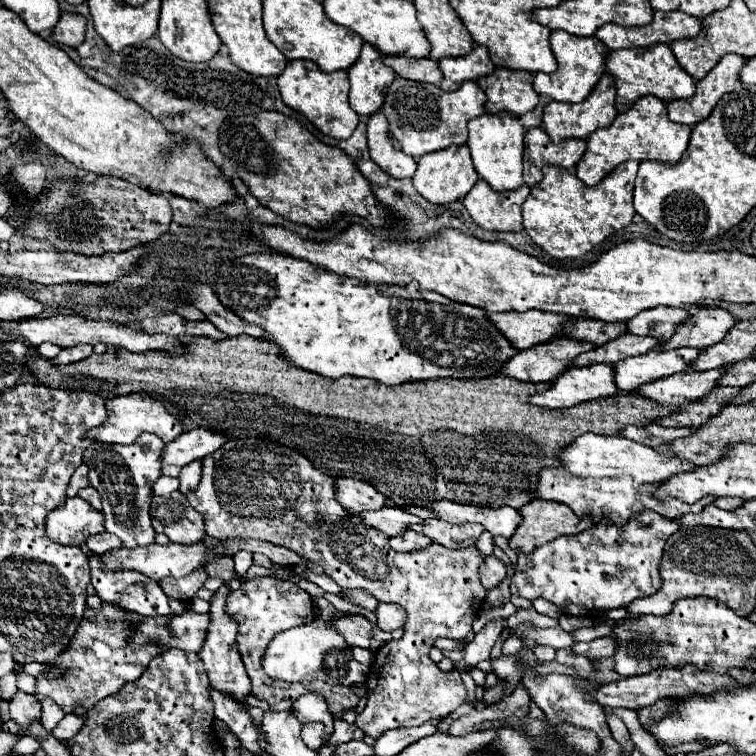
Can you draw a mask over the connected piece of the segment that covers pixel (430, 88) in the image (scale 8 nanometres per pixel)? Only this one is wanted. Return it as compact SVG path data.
M395 77L385 95L381 111L389 121L391 135L401 143L403 153L419 159L427 153L447 149L449 145L467 143L467 121L485 113L483 105L485 105L485 93L479 89L479 101L477 101L475 81L465 81L457 91L445 93L441 87L431 83L417 83Z

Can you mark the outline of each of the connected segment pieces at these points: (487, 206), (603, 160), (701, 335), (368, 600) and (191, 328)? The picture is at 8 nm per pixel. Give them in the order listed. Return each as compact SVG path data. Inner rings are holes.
M479 179L471 193L465 195L463 205L473 221L485 231L521 231L521 207L527 195L527 185L509 193L497 193L483 179Z
M645 95L639 101L635 101L635 105L629 111L619 113L617 119L611 123L611 127L597 129L595 133L591 133L591 137L587 139L587 151L577 163L577 177L585 185L595 187L619 163L629 159L635 159L635 161L655 159L655 161L675 163L681 159L681 155L687 149L689 133L691 133L689 125L679 125L669 121L663 101L659 101L653 95Z
M701 307L685 321L685 325L677 325L671 339L663 341L659 349L663 351L679 349L679 347L705 349L721 341L733 325L735 325L735 319L729 311L719 307Z
M343 589L343 595L345 595L347 601L351 601L351 603L355 603L355 605L367 609L367 611L375 611L377 605L379 605L379 601L373 595L369 595L361 589Z
M207 319L205 321L185 321L185 333L191 337L211 337L221 339L225 337L217 327L213 327Z

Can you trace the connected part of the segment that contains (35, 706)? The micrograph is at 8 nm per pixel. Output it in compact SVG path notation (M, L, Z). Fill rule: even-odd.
M17 691L9 701L9 711L11 711L11 719L23 727L19 735L25 735L25 725L41 717L41 703L33 695Z

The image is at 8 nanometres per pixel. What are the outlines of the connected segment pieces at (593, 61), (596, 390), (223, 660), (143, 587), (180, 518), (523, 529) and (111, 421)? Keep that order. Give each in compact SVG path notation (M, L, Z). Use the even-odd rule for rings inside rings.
M553 31L551 33L551 49L553 49L553 55L555 55L559 67L551 75L537 73L533 79L533 87L537 89L539 95L547 95L553 101L581 103L591 93L591 89L597 85L601 75L605 73L607 47L601 45L595 37L577 37L567 31Z
M589 365L589 367L569 367L543 393L529 397L531 405L547 409L571 407L579 401L591 401L615 395L617 387L613 381L613 365Z
M223 583L223 587L219 587L209 601L209 605L211 605L209 619L211 621L209 621L209 629L205 635L205 643L199 651L199 657L205 663L209 681L215 689L221 689L223 693L233 693L235 697L241 697L241 701L245 701L245 697L251 693L251 685L249 685L249 677L245 673L245 667L243 667L243 661L241 661L241 655L237 649L239 623L225 611L227 597L229 597L229 587L227 587L227 583Z
M91 553L87 557L87 561L89 561L89 569L91 569L91 583L97 591L97 595L101 597L101 601L119 605L121 609L127 609L127 611L135 611L143 617L157 617L157 615L171 615L173 613L169 607L169 599L163 593L163 589L159 587L159 583L149 581L149 577L143 577L137 571L131 571L131 573L129 571L115 571L115 573L105 571L101 557L95 553Z
M179 491L153 497L151 521L157 533L165 533L175 543L191 545L207 535L201 513L195 511Z
M531 501L519 509L523 521L509 539L515 555L529 555L535 547L559 535L575 535L589 529L589 521L581 521L567 505L555 501Z
M141 393L113 397L105 403L105 409L107 409L107 421L103 425L87 431L87 437L101 441L101 443L123 443L123 445L127 445L127 443L133 443L145 431L155 433L165 443L169 443L169 441L173 441L173 437L177 437L183 431L181 425L177 423L177 419L171 413L167 413L167 409L161 405L161 401L155 401L155 399L141 395Z

